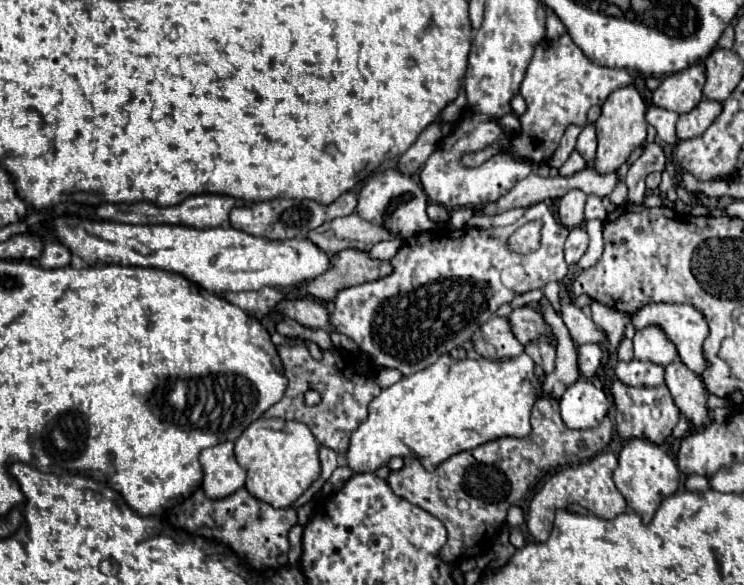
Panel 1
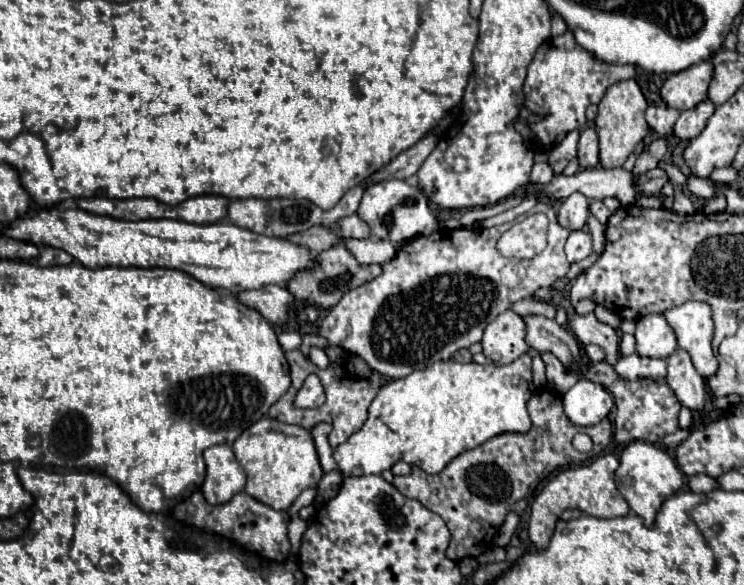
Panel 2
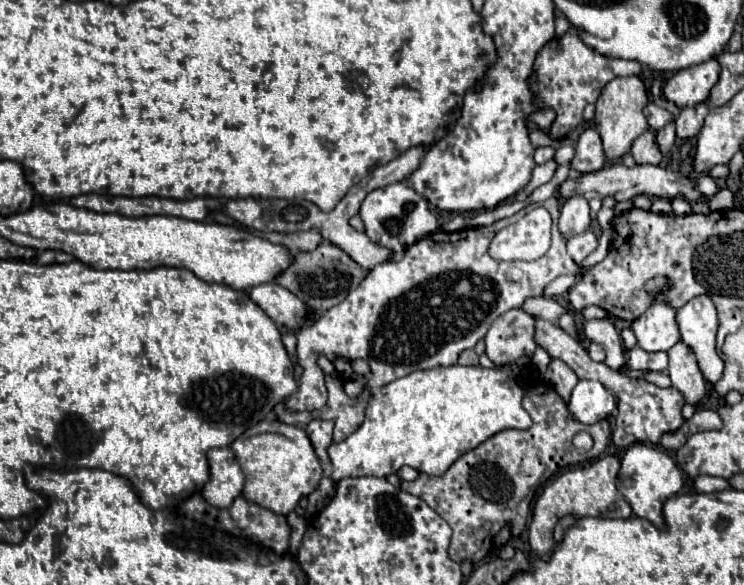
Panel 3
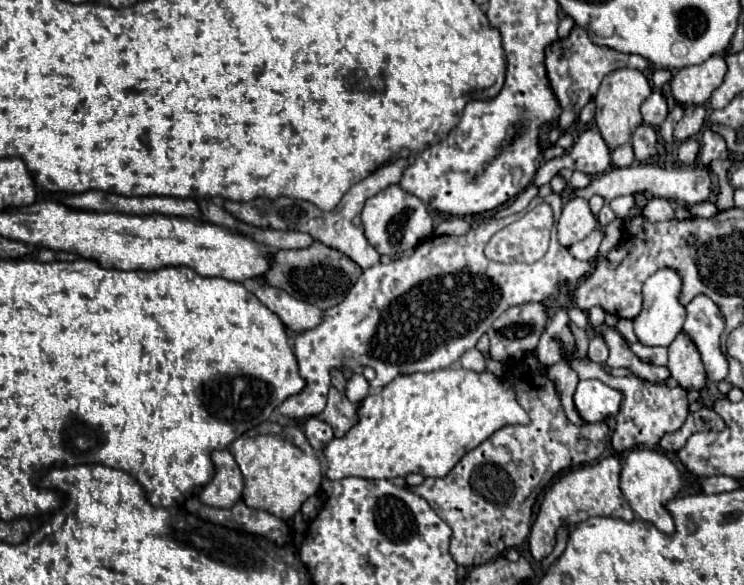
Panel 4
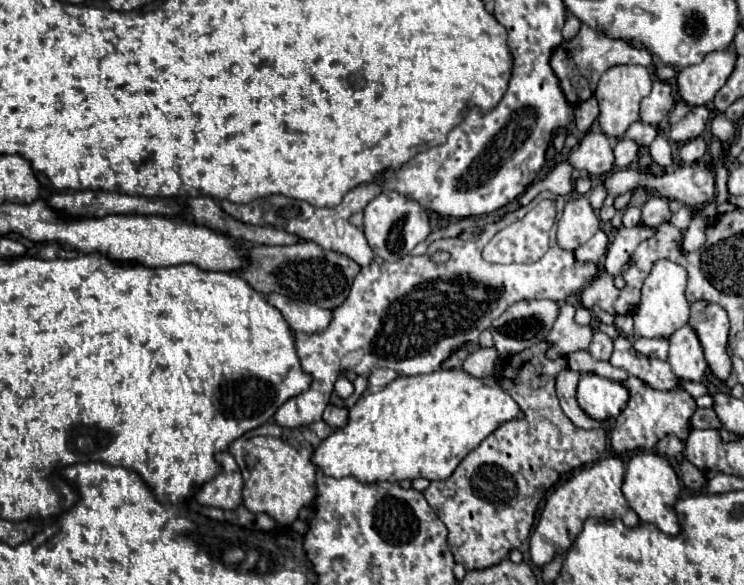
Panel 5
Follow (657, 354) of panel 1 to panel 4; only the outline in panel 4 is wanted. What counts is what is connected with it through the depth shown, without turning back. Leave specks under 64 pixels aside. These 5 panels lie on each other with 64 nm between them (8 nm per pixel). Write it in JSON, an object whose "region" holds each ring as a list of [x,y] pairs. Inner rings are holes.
{"region":[[[664,268],[664,270],[658,270],[656,274],[652,274],[646,282],[644,282],[644,288],[642,288],[642,294],[644,294],[644,308],[642,312],[634,318],[634,332],[638,336],[638,340],[642,344],[648,344],[648,346],[670,346],[672,340],[682,332],[682,324],[684,324],[684,318],[686,318],[686,310],[684,306],[678,302],[678,296],[680,296],[680,288],[682,288],[682,280],[680,276],[670,270],[670,268]]]}

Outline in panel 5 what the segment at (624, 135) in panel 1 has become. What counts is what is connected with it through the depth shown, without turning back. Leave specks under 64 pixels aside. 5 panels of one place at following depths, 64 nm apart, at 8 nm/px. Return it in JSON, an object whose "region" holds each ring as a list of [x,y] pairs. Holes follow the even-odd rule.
{"region":[[[622,64],[622,66],[614,66],[614,68],[606,70],[602,74],[598,88],[596,88],[596,94],[594,94],[598,100],[598,106],[600,106],[598,124],[600,124],[602,132],[610,138],[622,138],[624,132],[628,130],[628,126],[640,120],[638,106],[640,106],[640,100],[650,94],[650,88],[652,88],[652,80],[650,80],[650,74],[644,66]]]}

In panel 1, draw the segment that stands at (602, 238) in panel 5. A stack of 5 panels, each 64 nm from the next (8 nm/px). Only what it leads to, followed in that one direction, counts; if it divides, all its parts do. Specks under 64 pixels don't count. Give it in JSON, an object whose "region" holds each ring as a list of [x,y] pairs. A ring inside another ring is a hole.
{"region":[[[576,226],[570,230],[568,238],[566,238],[566,244],[564,244],[564,258],[568,264],[576,264],[582,254],[586,252],[588,248],[588,234],[582,226]]]}

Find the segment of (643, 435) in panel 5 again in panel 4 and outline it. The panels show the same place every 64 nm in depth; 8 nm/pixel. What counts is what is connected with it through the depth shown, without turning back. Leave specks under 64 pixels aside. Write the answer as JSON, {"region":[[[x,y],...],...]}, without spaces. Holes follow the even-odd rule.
{"region":[[[576,348],[574,350],[564,350],[562,354],[568,360],[568,364],[572,366],[572,370],[580,378],[604,380],[604,384],[612,384],[612,388],[616,388],[624,396],[622,404],[620,404],[618,420],[616,420],[618,426],[616,426],[616,430],[612,434],[612,446],[614,446],[616,452],[628,452],[628,450],[638,448],[638,446],[654,448],[658,444],[658,440],[666,432],[676,432],[684,424],[684,420],[688,416],[688,396],[686,396],[684,388],[680,388],[680,386],[668,388],[668,386],[652,384],[648,380],[640,380],[636,376],[632,376],[632,378],[616,378],[616,376],[608,374],[600,364],[592,362],[590,358],[578,358]]]}

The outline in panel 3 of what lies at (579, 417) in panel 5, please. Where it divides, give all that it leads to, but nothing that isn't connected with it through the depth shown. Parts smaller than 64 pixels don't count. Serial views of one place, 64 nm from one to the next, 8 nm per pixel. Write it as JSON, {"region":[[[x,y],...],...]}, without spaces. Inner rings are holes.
{"region":[[[552,358],[548,364],[548,370],[544,374],[546,382],[562,396],[562,400],[568,402],[572,388],[578,384],[578,376],[576,372],[572,372],[572,368],[568,368],[562,360]]]}

